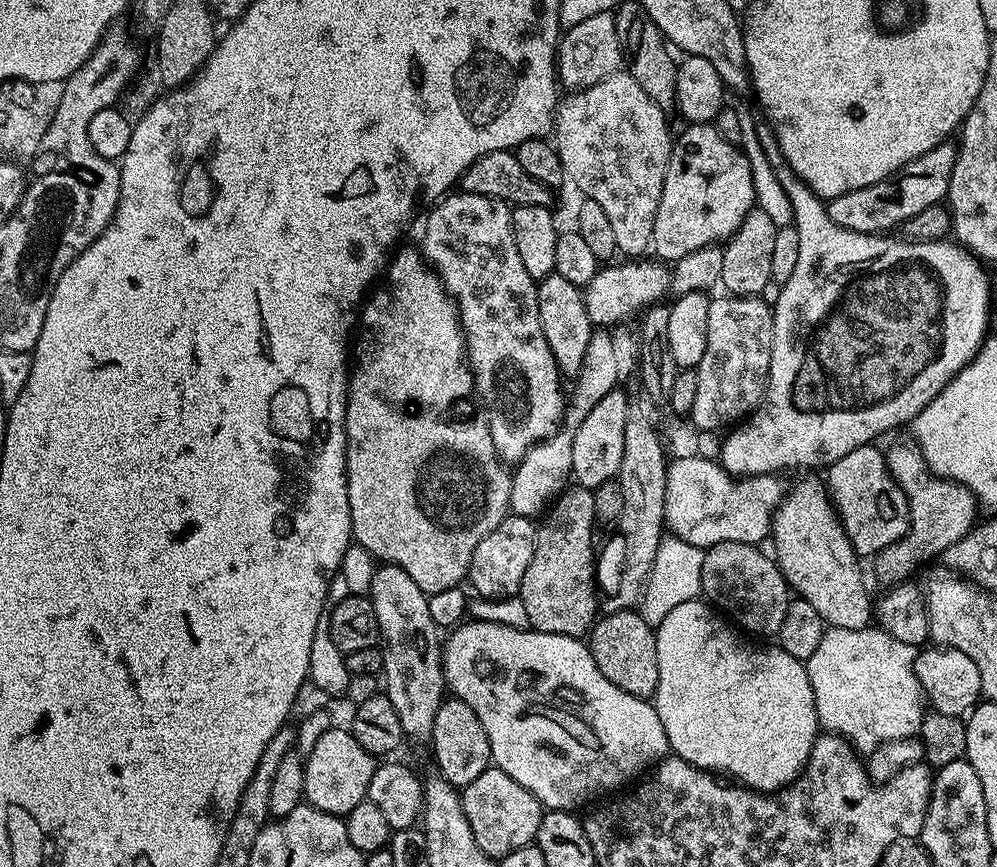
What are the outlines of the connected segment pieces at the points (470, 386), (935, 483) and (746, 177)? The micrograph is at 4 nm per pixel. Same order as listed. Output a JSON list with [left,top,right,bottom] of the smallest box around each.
[[346,247,513,594],[875,443,978,582],[651,124,756,262]]

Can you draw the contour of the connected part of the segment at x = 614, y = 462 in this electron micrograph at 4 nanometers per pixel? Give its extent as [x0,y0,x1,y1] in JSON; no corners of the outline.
[571,388,630,490]

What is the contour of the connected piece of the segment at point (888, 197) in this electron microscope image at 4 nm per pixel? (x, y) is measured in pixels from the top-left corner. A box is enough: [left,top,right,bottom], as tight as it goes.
[826,142,957,234]

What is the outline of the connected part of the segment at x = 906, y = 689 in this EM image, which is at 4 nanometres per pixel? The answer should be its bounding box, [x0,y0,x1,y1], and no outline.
[805,626,924,754]

